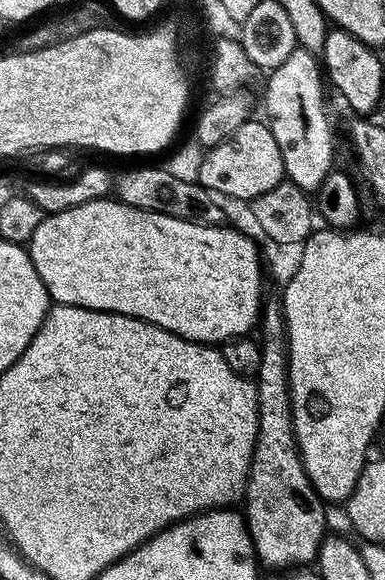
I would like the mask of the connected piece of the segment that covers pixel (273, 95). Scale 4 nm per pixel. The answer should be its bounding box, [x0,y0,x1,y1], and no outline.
[264,47,334,193]

